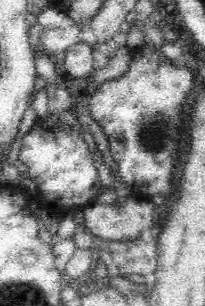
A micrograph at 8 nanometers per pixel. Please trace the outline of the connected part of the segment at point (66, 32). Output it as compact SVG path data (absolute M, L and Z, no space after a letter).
M66 23L64 26L53 29L44 29L40 35L40 42L42 45L37 46L37 50L47 52L53 55L55 61L59 64L60 69L63 69L64 59L67 50L80 43L78 35L81 27L75 24Z

